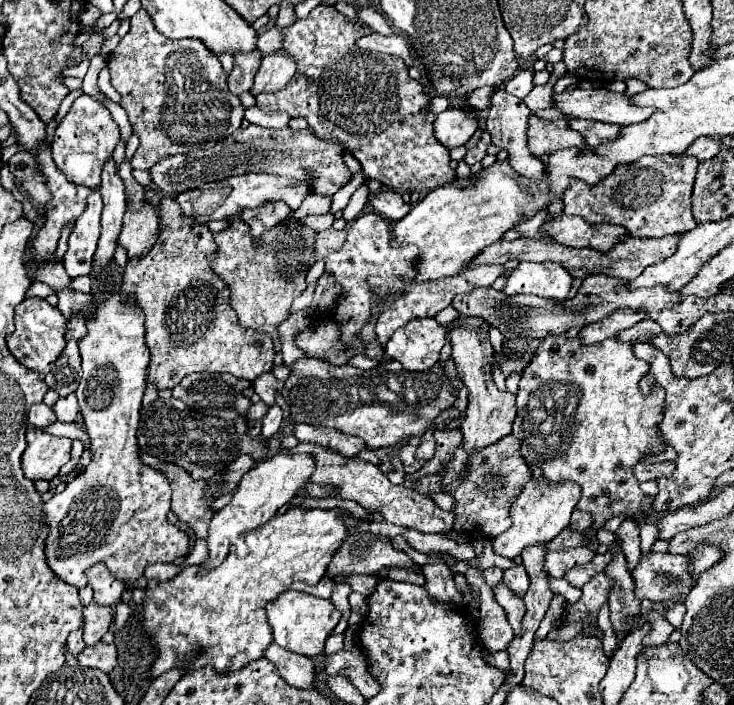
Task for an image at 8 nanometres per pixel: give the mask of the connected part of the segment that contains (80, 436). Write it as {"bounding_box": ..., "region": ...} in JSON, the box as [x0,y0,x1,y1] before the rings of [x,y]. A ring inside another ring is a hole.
{"bounding_box":[27,420,91,449],"region":[[[57,420],[53,424],[45,428],[37,428],[29,424],[29,426],[27,426],[27,429],[28,430],[30,429],[40,430],[41,429],[41,431],[47,432],[55,436],[65,436],[65,437],[71,438],[72,440],[74,439],[81,440],[85,449],[89,449],[91,446],[90,439],[86,431],[78,428],[78,426],[74,422],[73,423],[63,423]]]}

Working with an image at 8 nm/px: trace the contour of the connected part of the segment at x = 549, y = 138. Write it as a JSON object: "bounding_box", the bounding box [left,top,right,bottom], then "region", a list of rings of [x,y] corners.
{"bounding_box":[527,116,587,160],"region":[[[531,116],[529,120],[527,144],[529,150],[543,160],[547,160],[547,154],[555,150],[563,150],[571,146],[579,146],[579,148],[587,146],[583,144],[583,136],[575,136],[575,132],[567,128],[565,120],[543,120],[537,116]]]}

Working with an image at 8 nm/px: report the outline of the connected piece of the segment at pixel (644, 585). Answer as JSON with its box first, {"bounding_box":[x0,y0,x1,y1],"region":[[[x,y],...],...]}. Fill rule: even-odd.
{"bounding_box":[631,554,693,600],"region":[[[643,554],[635,570],[631,572],[635,580],[635,596],[639,600],[669,600],[685,598],[691,592],[693,578],[687,572],[689,558],[675,554]]]}

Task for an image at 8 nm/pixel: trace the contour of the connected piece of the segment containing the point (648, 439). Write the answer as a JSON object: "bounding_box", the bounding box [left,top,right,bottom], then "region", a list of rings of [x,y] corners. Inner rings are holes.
{"bounding_box":[513,336,665,528],"region":[[[545,336],[535,354],[535,360],[523,372],[517,392],[517,418],[513,424],[513,436],[521,442],[521,454],[527,464],[539,464],[543,476],[549,482],[571,480],[583,488],[579,510],[593,514],[593,528],[601,528],[609,518],[627,514],[637,522],[639,506],[645,492],[633,476],[633,466],[641,462],[647,450],[659,452],[663,440],[657,432],[657,422],[661,420],[661,408],[665,400],[663,388],[651,388],[651,394],[643,394],[639,382],[647,376],[649,364],[633,354],[631,342],[619,342],[617,338],[607,338],[599,344],[581,344],[575,336],[567,340],[561,336]]]}

